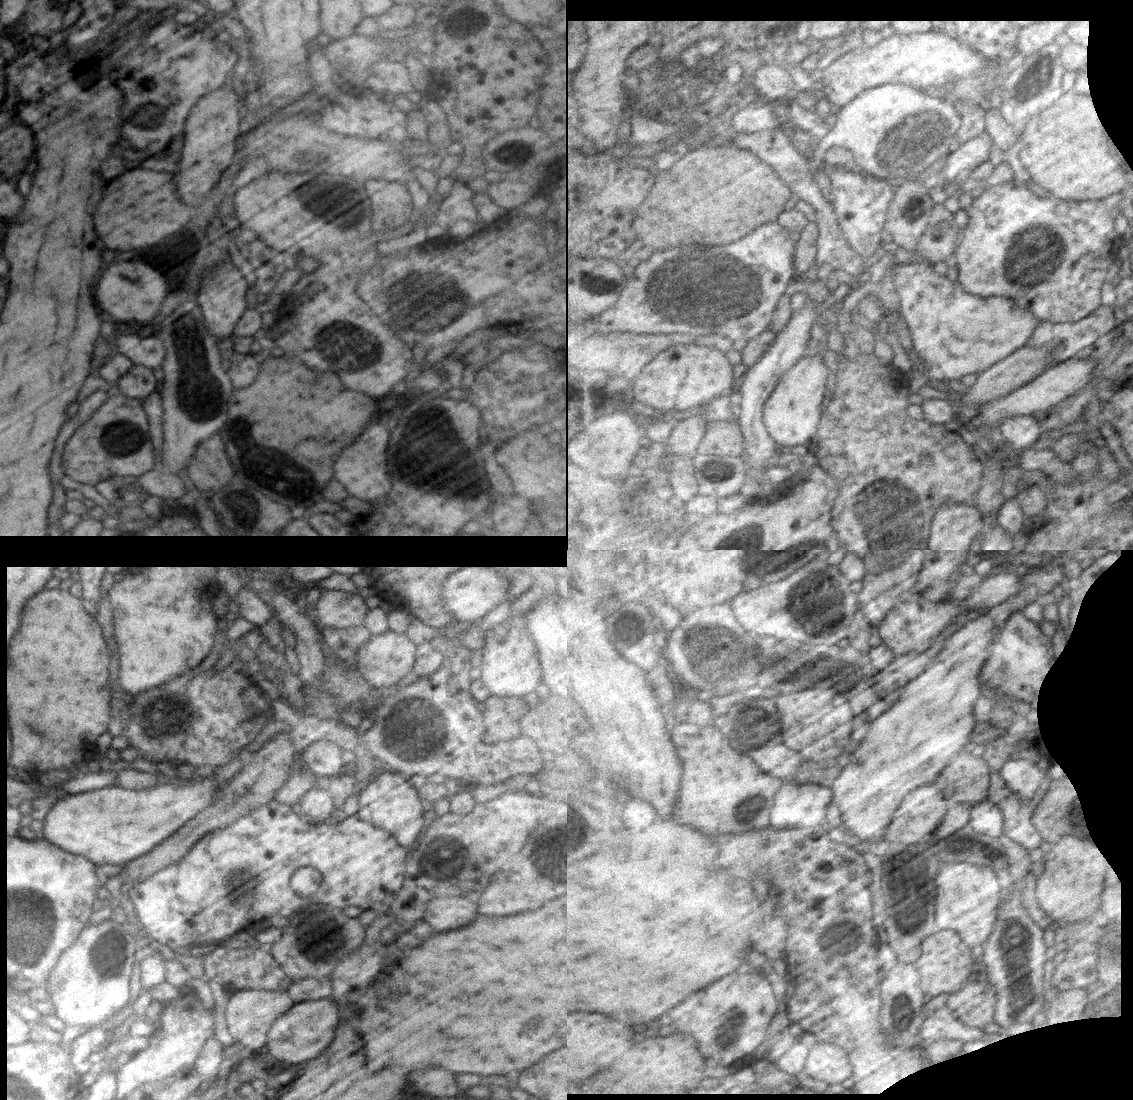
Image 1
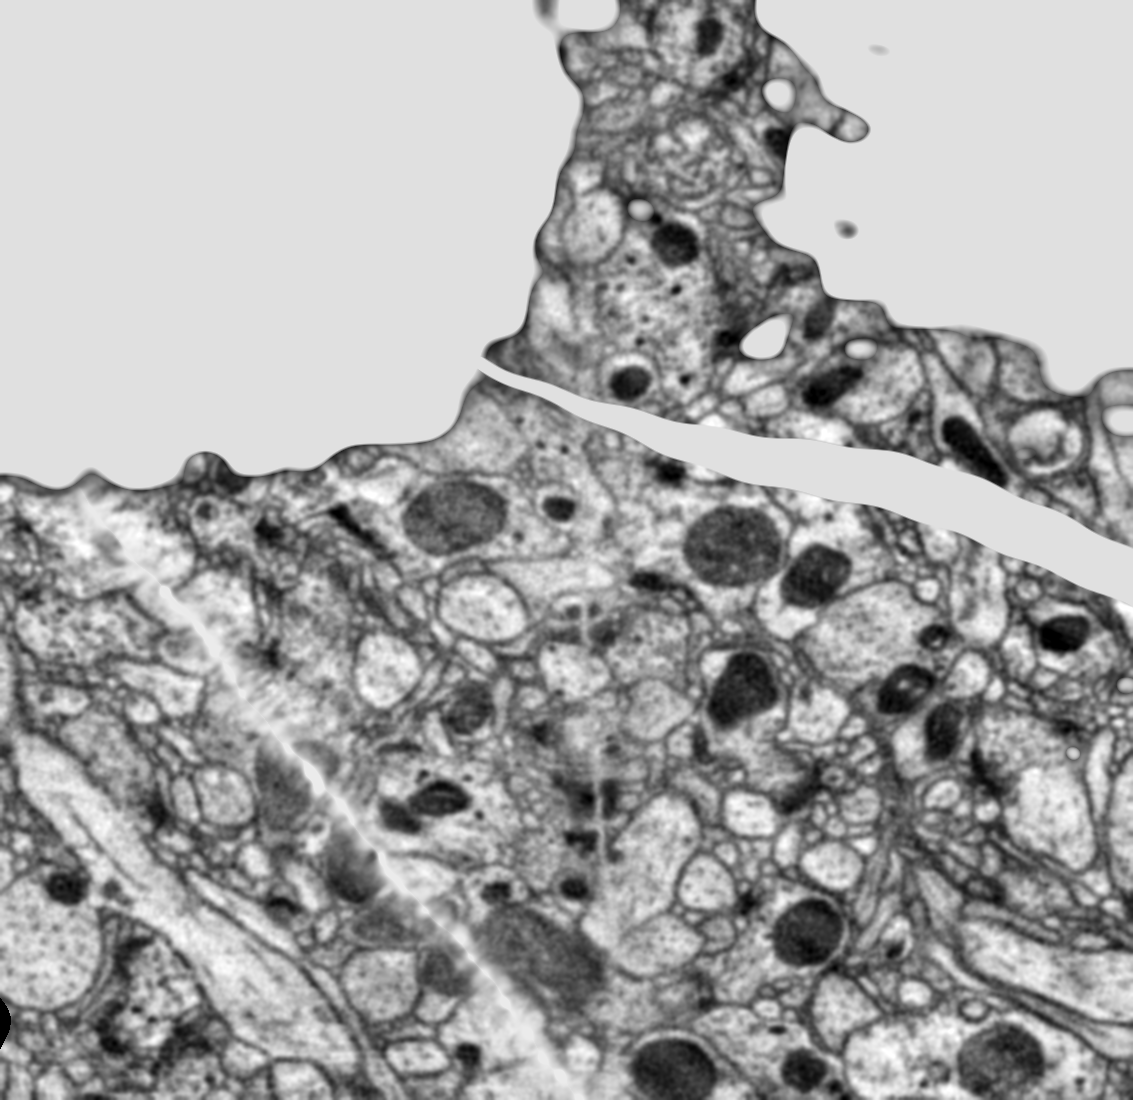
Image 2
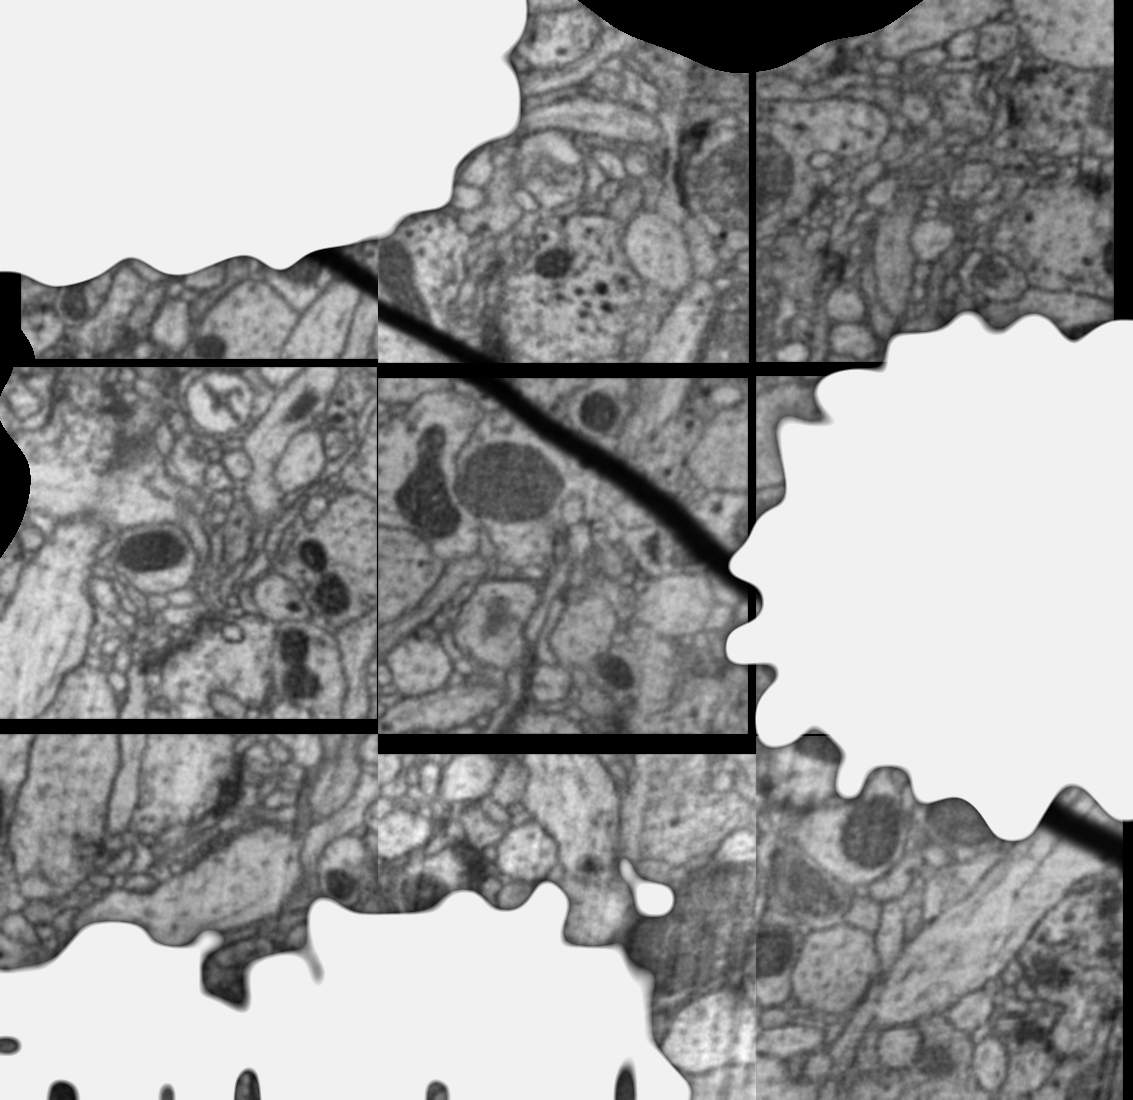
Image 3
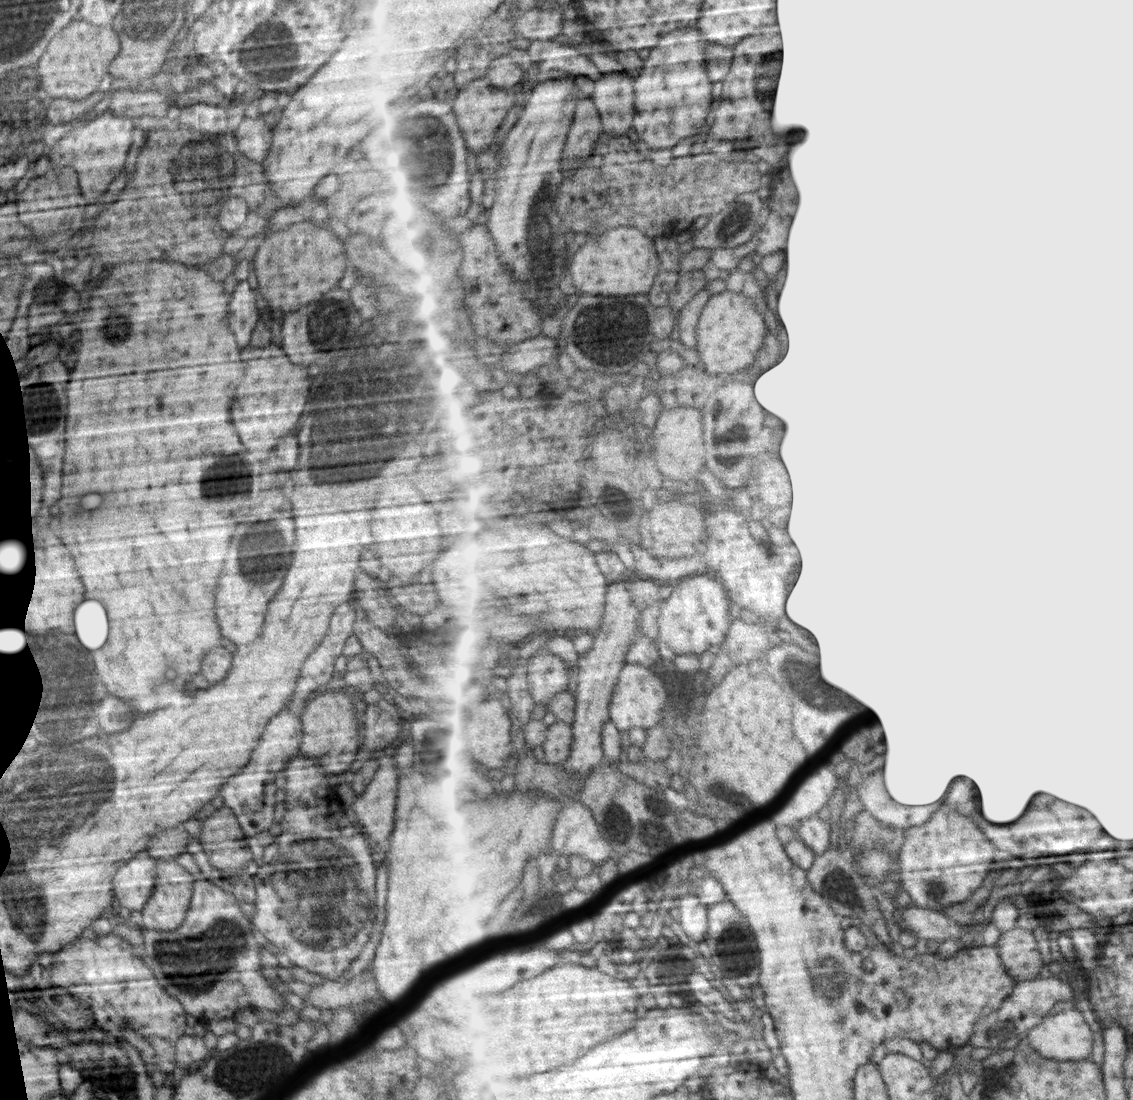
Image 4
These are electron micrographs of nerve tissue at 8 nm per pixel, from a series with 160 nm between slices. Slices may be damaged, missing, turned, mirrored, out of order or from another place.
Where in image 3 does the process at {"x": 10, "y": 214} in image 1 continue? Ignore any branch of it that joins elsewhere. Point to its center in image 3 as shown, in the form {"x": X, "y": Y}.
{"x": 170, "y": 328}

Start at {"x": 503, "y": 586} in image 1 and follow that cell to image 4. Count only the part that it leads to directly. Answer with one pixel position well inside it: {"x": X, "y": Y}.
{"x": 546, "y": 675}

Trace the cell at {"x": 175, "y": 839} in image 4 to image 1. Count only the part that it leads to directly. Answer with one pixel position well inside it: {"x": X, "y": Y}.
{"x": 350, "y": 978}

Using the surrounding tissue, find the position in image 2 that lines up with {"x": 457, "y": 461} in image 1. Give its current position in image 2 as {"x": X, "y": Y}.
{"x": 722, "y": 712}

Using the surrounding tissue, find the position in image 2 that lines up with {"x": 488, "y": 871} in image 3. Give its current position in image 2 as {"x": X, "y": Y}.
{"x": 745, "y": 906}

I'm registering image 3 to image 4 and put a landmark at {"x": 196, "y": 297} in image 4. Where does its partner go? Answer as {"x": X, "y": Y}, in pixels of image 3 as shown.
{"x": 806, "y": 1081}

